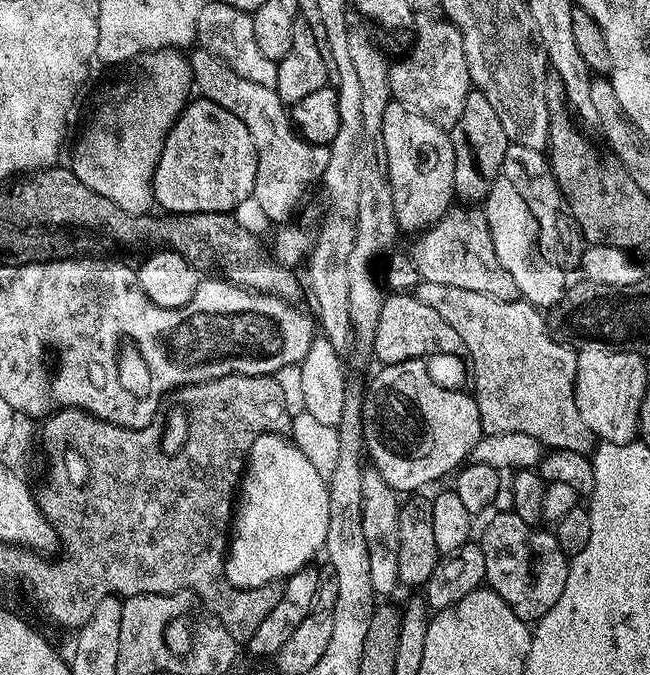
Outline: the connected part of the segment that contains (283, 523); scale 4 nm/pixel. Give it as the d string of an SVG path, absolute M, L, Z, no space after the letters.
M280 434L260 436L248 454L247 468L238 488L238 503L234 508L234 519L230 524L230 539L226 544L224 579L236 588L257 588L271 584L305 567L308 548L304 545L307 532L321 531L328 518L328 489L325 481L306 462L306 454L298 450L291 439Z

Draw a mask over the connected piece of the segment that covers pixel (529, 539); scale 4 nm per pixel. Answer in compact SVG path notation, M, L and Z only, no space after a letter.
M515 510L506 512L496 512L493 520L484 528L484 533L478 537L478 543L482 554L486 558L486 574L484 575L487 587L498 593L504 601L526 622L535 622L541 620L548 612L554 602L562 594L566 586L566 577L568 577L569 557L560 549L560 544L551 531L543 532L543 527L533 526Z

